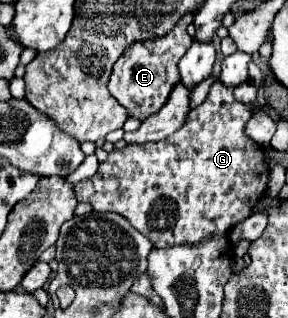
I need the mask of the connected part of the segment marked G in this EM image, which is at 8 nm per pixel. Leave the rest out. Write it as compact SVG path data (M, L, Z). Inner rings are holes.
M215 80L215 82L211 84L211 90L209 90L205 102L203 102L201 106L193 108L193 112L189 114L189 118L187 118L189 126L183 126L183 128L177 130L171 138L161 140L161 142L149 142L149 144L127 144L127 146L121 148L121 150L113 150L113 152L109 154L109 158L107 158L105 162L99 164L99 170L97 170L97 174L95 174L93 178L75 184L77 200L79 200L79 202L87 202L87 204L91 204L95 212L117 212L117 214L125 216L125 218L131 222L131 226L137 228L143 236L147 236L147 238L153 242L153 246L157 246L157 248L175 246L175 244L199 244L199 242L205 240L205 238L221 236L221 234L229 232L237 222L245 220L245 218L253 212L253 208L255 208L255 200L267 190L269 168L267 168L267 164L265 164L265 152L263 152L263 148L261 148L257 142L249 140L249 138L245 136L245 124L249 122L251 116L253 116L253 104L243 104L243 102L235 100L235 98L233 98L233 90L231 90L231 88L225 88L225 84L221 84L219 80Z

